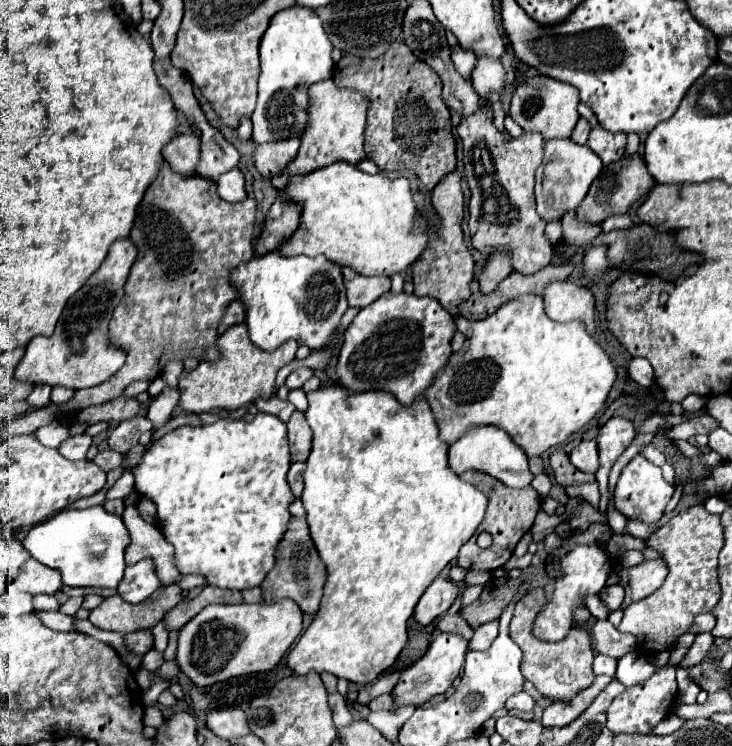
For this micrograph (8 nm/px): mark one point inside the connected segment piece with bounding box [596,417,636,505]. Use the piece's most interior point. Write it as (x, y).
(617, 434)

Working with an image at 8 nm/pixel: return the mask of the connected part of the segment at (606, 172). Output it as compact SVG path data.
M638 153L624 155L620 161L608 165L602 169L602 173L592 183L590 191L586 193L584 201L578 205L576 213L582 219L588 219L592 223L602 223L606 217L616 213L626 213L634 201L638 201L644 193L648 193L654 187L654 179L650 177L642 157Z

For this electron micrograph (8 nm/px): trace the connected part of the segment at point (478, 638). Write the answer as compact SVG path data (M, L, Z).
M499 620L490 621L490 623L484 623L480 625L476 631L474 631L474 637L470 639L468 647L472 651L484 651L492 645L492 641L498 637L499 633Z

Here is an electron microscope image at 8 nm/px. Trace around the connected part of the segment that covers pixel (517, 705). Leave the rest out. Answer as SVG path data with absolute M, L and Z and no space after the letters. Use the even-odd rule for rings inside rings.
M520 691L516 695L512 695L508 701L506 701L506 709L512 711L512 709L518 709L518 711L532 711L534 707L534 699L526 693L526 691Z

